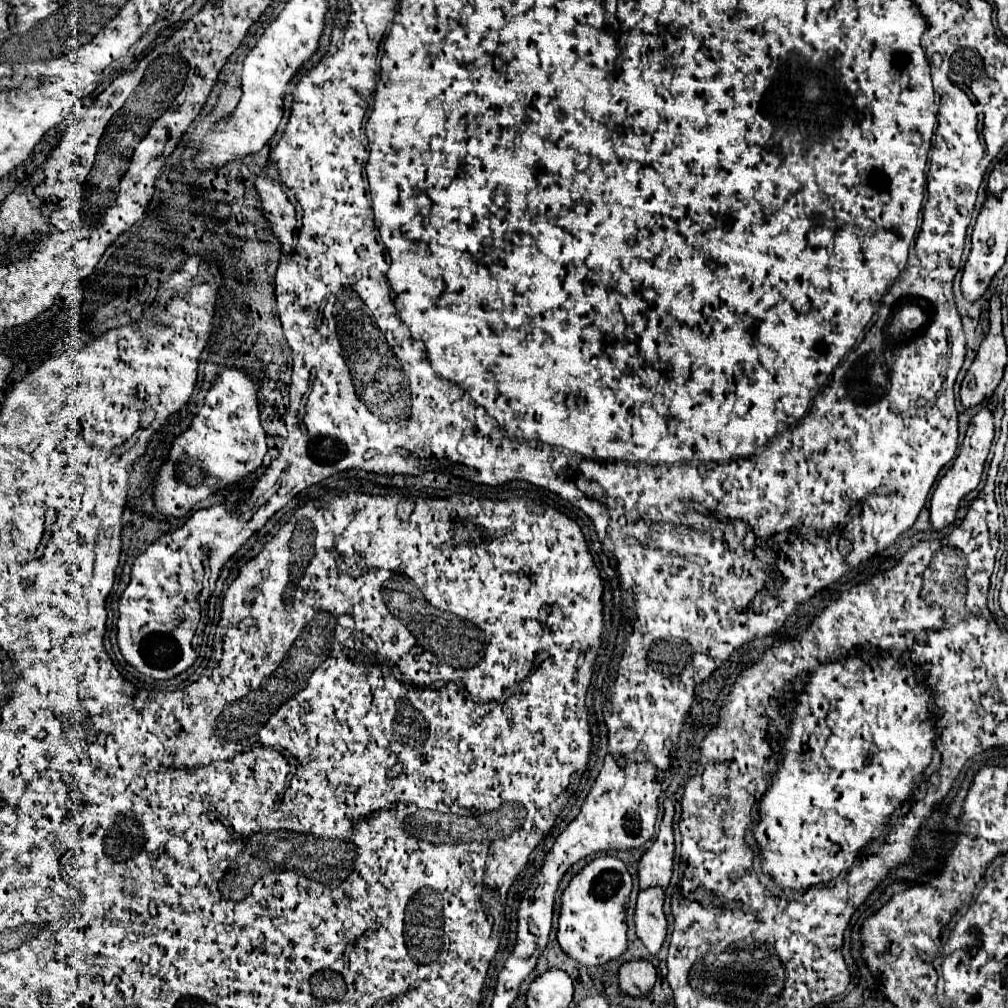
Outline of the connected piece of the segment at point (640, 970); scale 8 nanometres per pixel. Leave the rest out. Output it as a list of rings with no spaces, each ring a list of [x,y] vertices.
[[[629,960],[619,968],[619,986],[633,998],[649,994],[655,982],[657,970],[647,960]]]

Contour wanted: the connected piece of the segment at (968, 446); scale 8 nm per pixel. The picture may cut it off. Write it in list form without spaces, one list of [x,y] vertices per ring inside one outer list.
[[[981,408],[969,422],[969,430],[965,434],[965,440],[963,440],[963,446],[953,462],[953,466],[947,470],[947,474],[939,480],[935,492],[933,492],[933,498],[931,498],[931,524],[933,528],[937,530],[943,530],[947,526],[953,524],[955,520],[955,514],[957,514],[957,508],[959,508],[959,502],[971,492],[977,488],[977,484],[981,482],[981,474],[983,474],[983,466],[985,466],[985,458],[989,454],[989,448],[992,446],[994,438],[994,423],[993,416],[991,416],[991,410],[987,408]]]

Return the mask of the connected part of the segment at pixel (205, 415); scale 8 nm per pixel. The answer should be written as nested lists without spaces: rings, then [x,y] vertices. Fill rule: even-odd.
[[[239,368],[221,370],[203,402],[203,408],[193,416],[189,428],[175,436],[169,458],[163,462],[155,478],[153,502],[157,510],[169,516],[185,516],[197,502],[211,494],[237,484],[243,476],[255,472],[267,452],[265,430],[259,422],[259,384]]]

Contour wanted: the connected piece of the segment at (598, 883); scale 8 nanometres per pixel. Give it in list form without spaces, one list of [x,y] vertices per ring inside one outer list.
[[[597,856],[587,862],[561,894],[557,942],[563,952],[585,966],[599,966],[627,948],[625,902],[631,894],[631,874],[617,856]]]

